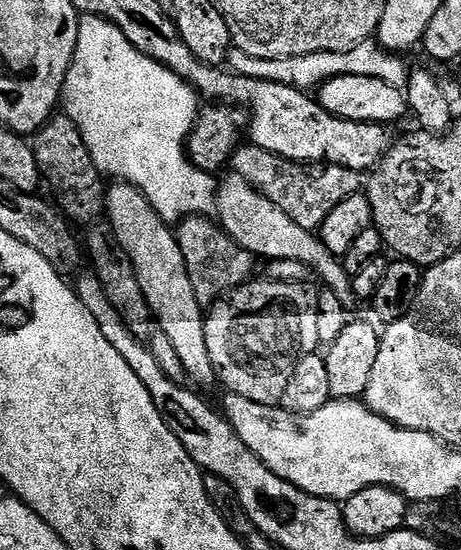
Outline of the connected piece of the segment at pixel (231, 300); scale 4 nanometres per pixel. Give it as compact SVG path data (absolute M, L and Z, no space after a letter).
M248 281L238 290L231 291L205 319L205 345L209 345L209 361L215 370L215 378L227 386L232 395L249 397L257 405L274 407L282 404L285 389L293 377L293 369L307 355L314 355L321 344L317 337L317 313L319 300L297 283Z

